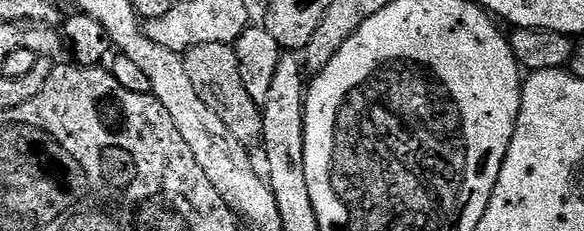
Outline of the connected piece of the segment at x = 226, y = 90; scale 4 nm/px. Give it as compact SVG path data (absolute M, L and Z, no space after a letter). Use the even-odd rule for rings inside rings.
M198 44L198 48L183 55L186 76L190 76L190 84L194 84L194 92L202 96L207 107L230 128L234 140L252 148L263 136L263 116L261 107L253 101L242 84L242 74L238 72L238 56L232 46L226 44Z

